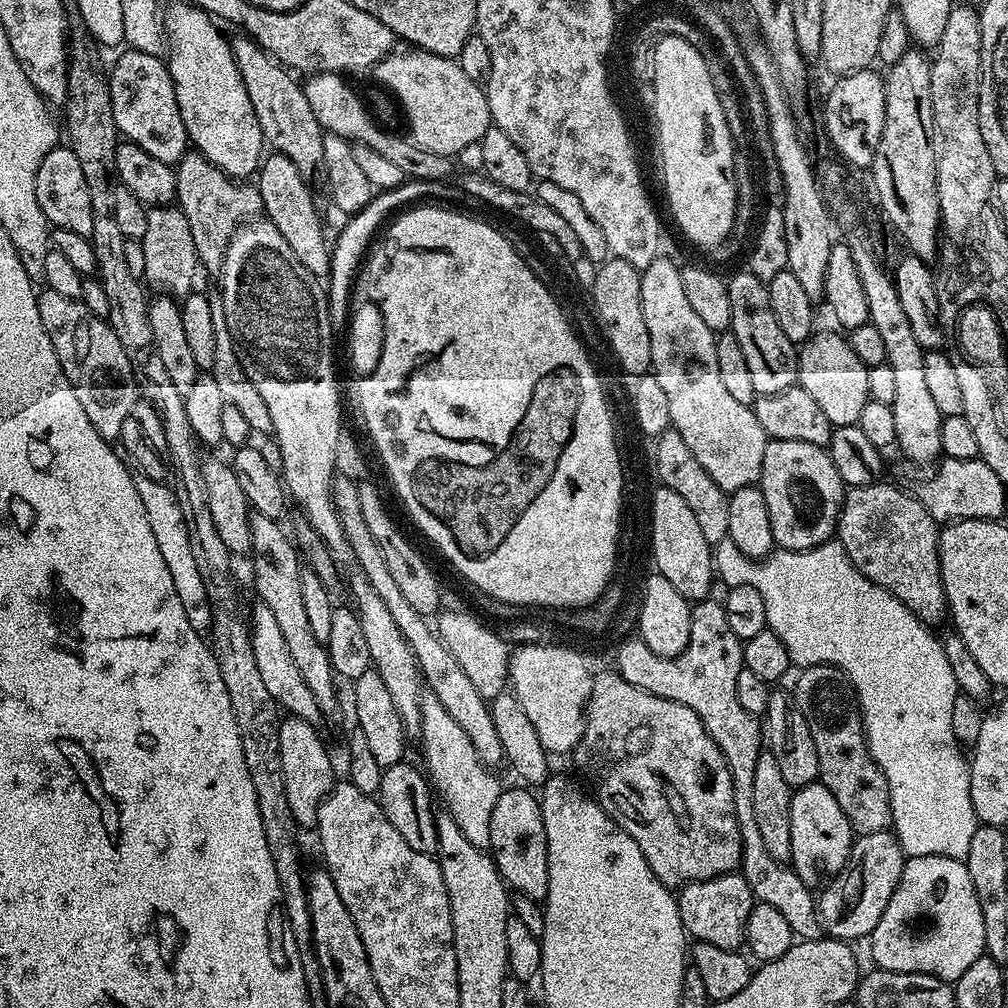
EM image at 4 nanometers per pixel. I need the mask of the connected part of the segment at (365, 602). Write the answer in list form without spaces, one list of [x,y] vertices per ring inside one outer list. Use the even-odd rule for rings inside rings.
[[[352,570],[352,573],[346,576],[346,584],[347,580],[352,587],[352,596],[356,599],[354,611],[362,622],[362,634],[366,637],[366,647],[372,655],[372,668],[378,674],[382,674],[382,682],[386,682],[386,690],[390,690],[390,698],[394,698],[394,706],[398,710],[400,721],[404,724],[405,733],[419,733],[422,677],[412,648],[406,642],[406,638],[402,638],[402,630],[398,630],[390,610],[386,610],[386,602],[382,602],[382,598],[374,594],[366,574]]]

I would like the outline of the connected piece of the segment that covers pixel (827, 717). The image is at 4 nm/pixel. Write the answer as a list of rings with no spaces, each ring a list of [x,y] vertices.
[[[815,664],[814,666],[803,669],[799,675],[800,677],[796,680],[796,688],[794,687],[794,695],[798,710],[802,710],[806,722],[810,726],[810,734],[814,738],[814,746],[818,750],[818,766],[820,767],[819,783],[824,784],[826,790],[830,790],[830,794],[834,794],[834,798],[838,798],[838,806],[842,806],[842,814],[846,814],[853,833],[865,836],[866,834],[885,831],[892,823],[892,807],[890,806],[890,794],[888,793],[888,780],[874,762],[874,758],[868,753],[868,743],[864,741],[864,717],[860,714],[860,703],[856,700],[856,690],[848,681],[848,675],[840,668],[835,668],[833,664]]]

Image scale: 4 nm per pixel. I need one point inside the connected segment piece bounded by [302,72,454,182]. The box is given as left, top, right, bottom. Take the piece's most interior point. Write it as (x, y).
(337, 106)

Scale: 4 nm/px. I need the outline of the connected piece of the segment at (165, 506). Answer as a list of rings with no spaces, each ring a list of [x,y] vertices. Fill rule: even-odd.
[[[138,467],[131,469],[134,486],[138,486],[138,494],[142,498],[142,506],[146,510],[146,518],[150,518],[150,531],[158,542],[158,551],[170,570],[170,578],[174,578],[174,590],[178,590],[178,599],[182,601],[182,611],[194,630],[204,634],[212,626],[212,607],[210,598],[206,598],[206,582],[202,582],[202,573],[198,570],[198,561],[194,558],[194,550],[190,538],[190,530],[186,522],[186,514],[182,514],[182,506],[175,491],[162,480],[146,478]]]

